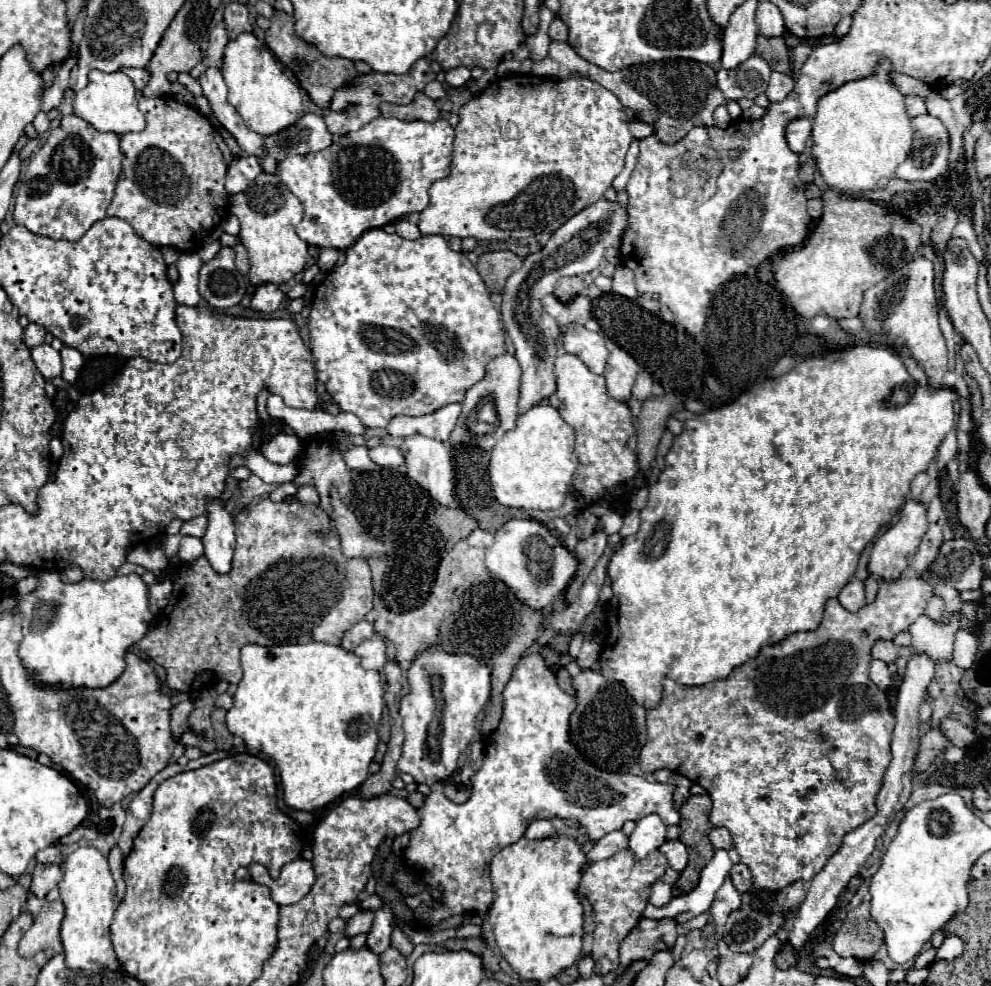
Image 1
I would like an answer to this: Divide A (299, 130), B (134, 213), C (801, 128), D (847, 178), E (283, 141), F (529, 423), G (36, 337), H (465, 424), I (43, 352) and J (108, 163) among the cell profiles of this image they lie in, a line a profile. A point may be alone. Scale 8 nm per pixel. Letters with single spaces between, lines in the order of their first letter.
A E
B
C
D
F
G
H
I
J

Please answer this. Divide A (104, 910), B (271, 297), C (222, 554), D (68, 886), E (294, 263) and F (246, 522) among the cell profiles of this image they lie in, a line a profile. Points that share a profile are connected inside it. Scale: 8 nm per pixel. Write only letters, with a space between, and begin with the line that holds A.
A D
B
C
E
F

